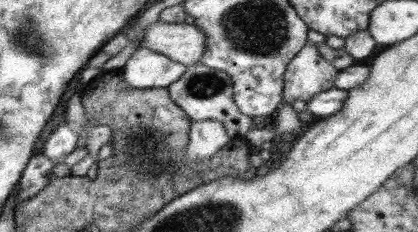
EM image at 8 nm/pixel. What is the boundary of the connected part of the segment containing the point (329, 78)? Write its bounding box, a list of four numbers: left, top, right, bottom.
[281,42,337,103]

